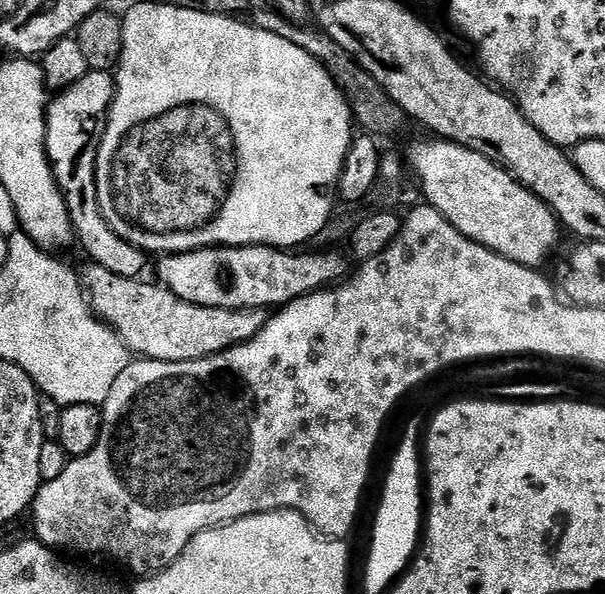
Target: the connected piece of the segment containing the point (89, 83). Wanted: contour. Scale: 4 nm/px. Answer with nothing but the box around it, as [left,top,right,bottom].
[44,70,146,279]

